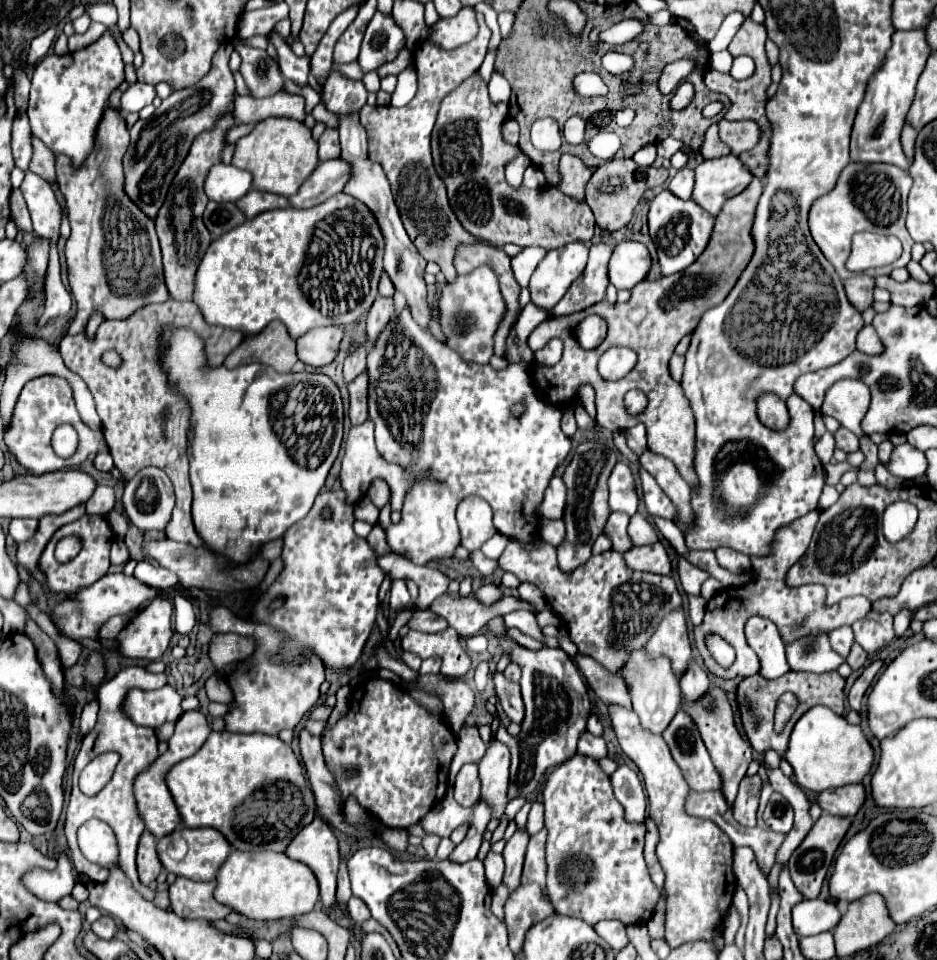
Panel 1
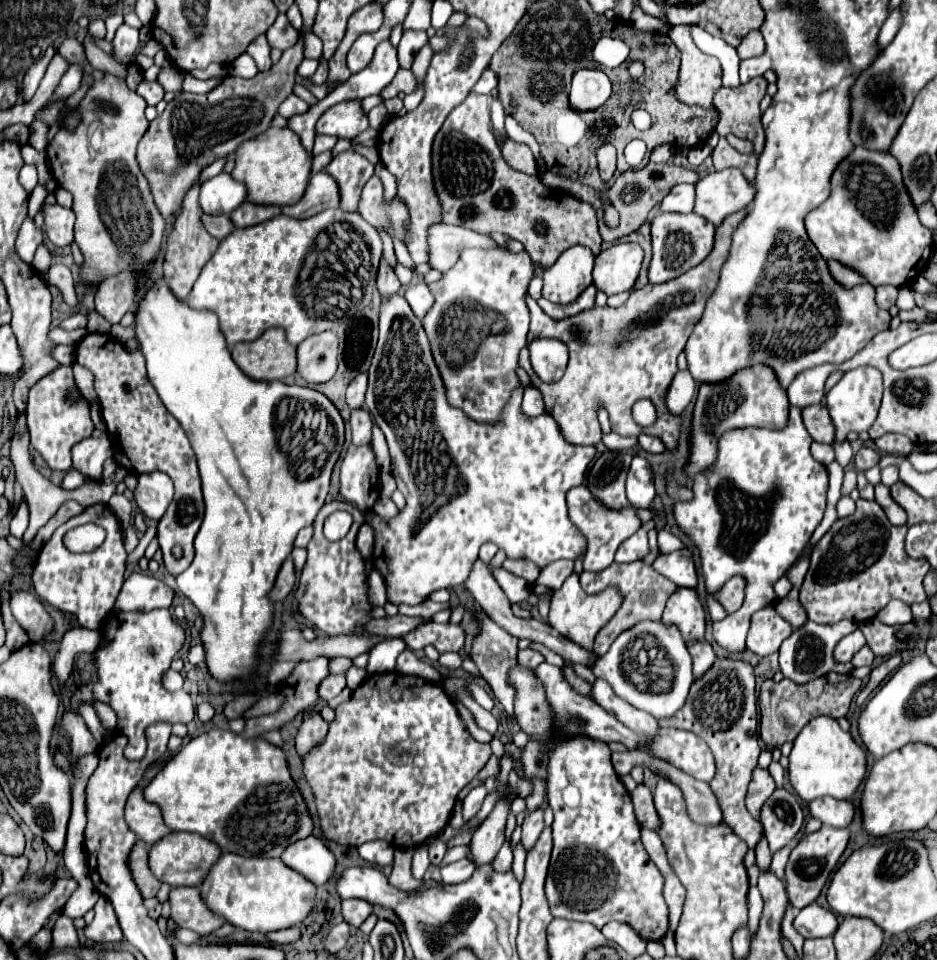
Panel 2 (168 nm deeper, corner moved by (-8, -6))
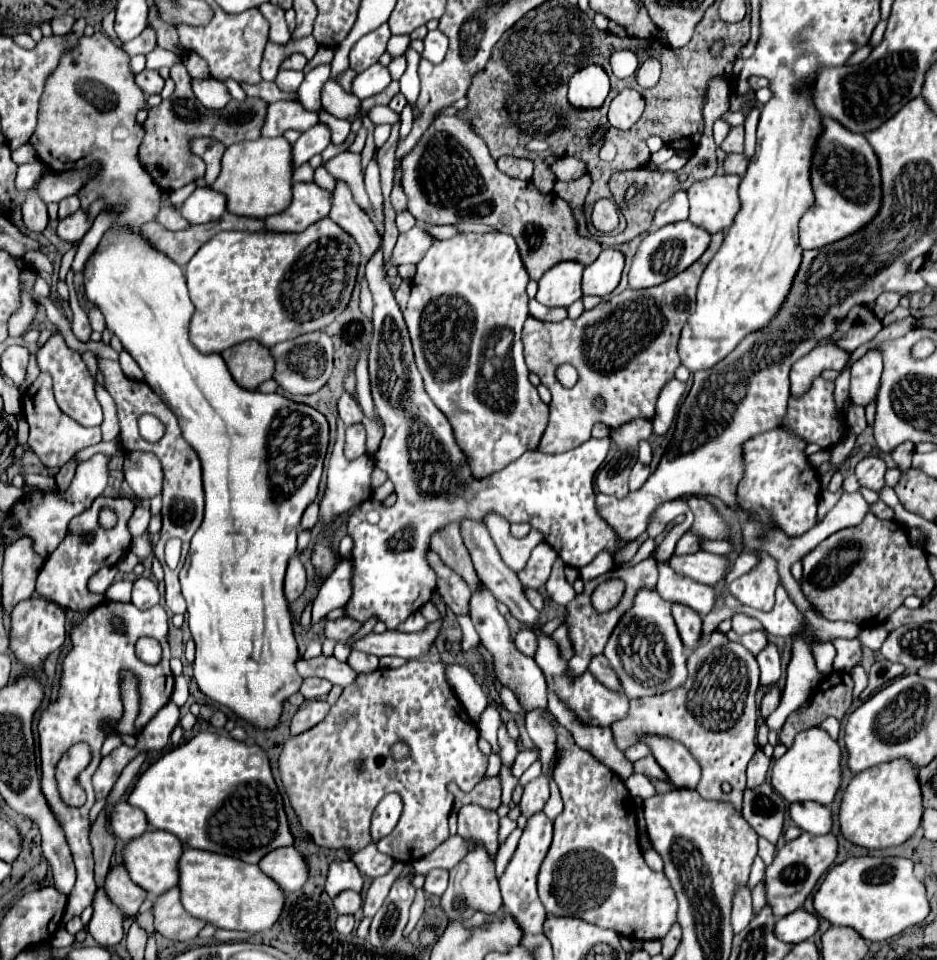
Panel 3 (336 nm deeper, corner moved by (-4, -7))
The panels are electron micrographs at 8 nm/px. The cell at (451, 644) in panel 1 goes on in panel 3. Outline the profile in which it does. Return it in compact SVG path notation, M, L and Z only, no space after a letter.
M416 611L416 613L412 613L406 621L402 621L398 627L396 627L396 631L398 633L418 633L418 631L424 631L428 627L428 621Z

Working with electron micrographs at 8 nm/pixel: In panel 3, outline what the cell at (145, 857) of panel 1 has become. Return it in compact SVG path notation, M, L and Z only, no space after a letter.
M124 863L110 867L106 883L104 883L104 889L106 889L108 897L128 917L134 917L138 913L138 907L142 905L142 901L148 897L148 893L140 885L132 883L132 879L130 879L128 869L124 867Z

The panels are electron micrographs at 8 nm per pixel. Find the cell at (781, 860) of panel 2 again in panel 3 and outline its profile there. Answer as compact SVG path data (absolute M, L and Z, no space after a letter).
M760 839L760 841L758 841L758 857L760 857L766 865L770 865L770 863L774 861L774 855L776 855L776 847L774 847L770 841Z

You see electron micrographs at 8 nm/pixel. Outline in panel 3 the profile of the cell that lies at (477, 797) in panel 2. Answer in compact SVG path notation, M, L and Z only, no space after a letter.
M464 805L458 811L458 835L462 835L464 839L472 839L474 845L484 843L484 847L492 855L496 855L496 849L498 849L498 815L496 815L496 811L486 811L480 805Z

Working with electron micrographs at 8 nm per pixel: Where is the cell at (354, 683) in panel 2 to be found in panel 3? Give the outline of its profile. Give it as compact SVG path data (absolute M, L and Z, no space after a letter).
M316 657L316 659L300 659L296 663L300 677L322 677L328 679L332 685L346 687L356 681L356 671L348 663L340 663L336 657Z

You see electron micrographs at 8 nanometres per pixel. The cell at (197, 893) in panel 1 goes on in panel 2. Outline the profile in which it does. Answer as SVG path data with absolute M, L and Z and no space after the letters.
M172 888L170 896L170 918L178 928L188 928L200 936L214 932L224 924L224 918L214 916L200 898L198 888Z

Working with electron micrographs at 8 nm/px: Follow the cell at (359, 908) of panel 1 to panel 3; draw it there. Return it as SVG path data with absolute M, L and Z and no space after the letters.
M340 893L340 897L334 899L334 907L340 915L356 915L358 909L362 907L362 897L360 893Z

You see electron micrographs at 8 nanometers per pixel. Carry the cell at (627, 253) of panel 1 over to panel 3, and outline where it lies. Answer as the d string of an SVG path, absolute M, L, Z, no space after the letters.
M604 249L598 259L584 269L582 279L582 291L584 295L608 295L612 293L620 279L624 269L624 253L618 249Z

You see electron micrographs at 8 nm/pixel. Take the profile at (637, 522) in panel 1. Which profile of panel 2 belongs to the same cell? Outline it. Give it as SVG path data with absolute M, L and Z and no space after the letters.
M660 530L658 532L658 546L660 546L662 552L676 552L676 550L682 550L684 548L684 542L678 540L676 536L672 536L670 532Z

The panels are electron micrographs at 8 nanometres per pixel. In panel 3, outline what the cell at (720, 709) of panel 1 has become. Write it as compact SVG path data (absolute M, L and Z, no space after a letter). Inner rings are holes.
M712 633L712 637L710 637L704 645L700 645L700 649L696 649L696 653L692 653L692 655L688 657L688 681L686 681L680 689L674 689L672 693L664 693L664 695L645 696L642 697L642 699L632 699L632 701L630 701L630 713L628 713L628 717L626 717L624 721L616 721L616 725L612 725L614 741L616 741L618 749L624 751L626 747L630 747L630 745L636 743L636 737L638 737L640 733L652 733L650 729L656 729L654 733L658 733L658 735L668 735L668 737L672 737L672 739L684 743L684 745L690 749L690 753L694 753L694 757L698 759L698 763L702 765L702 779L700 779L700 783L698 783L698 787L696 787L696 791L700 793L700 797L704 797L704 799L708 799L708 801L730 803L730 805L734 805L734 809L736 809L738 813L742 813L742 793L744 793L744 789L746 789L746 765L748 765L748 761L754 757L754 753L756 753L756 749L758 749L758 745L756 745L756 719L758 719L756 689L758 689L758 679L760 679L760 669L758 669L758 665L756 665L756 657L754 657L746 647L742 647L740 643L730 641L726 635L722 635L722 633ZM726 785L730 787L730 791L724 791Z

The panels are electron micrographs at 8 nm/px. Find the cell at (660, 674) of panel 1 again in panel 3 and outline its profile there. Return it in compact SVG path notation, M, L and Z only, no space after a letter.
M648 589L636 595L634 607L620 619L620 625L616 625L604 649L604 657L620 681L620 693L628 699L666 693L684 685L688 677L686 651L672 617L672 605Z

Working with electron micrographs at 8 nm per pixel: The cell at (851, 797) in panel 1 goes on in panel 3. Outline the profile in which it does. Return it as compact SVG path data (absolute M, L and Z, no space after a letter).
M816 801L792 803L790 817L802 831L812 835L826 835L832 831L832 811Z

